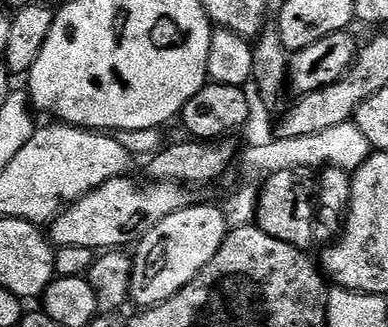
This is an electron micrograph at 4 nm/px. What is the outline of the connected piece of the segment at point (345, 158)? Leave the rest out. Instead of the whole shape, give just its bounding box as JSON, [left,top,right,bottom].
[238,121,370,181]

